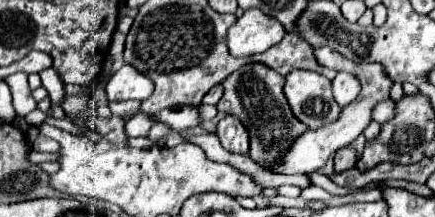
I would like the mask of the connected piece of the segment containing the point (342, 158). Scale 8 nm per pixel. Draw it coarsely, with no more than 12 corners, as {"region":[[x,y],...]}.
{"region":[[340,148],[334,154],[334,172],[354,168],[356,152]]}

